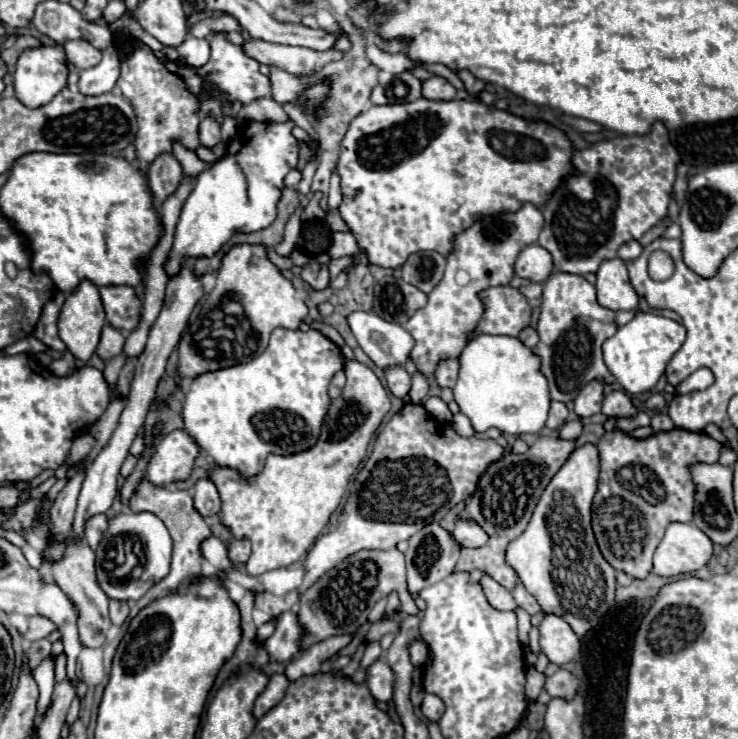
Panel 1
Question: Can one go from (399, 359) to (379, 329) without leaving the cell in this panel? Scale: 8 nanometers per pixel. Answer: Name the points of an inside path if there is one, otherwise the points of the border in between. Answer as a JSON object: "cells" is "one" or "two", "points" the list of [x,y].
{"cells":"one","points":[[396,339]]}

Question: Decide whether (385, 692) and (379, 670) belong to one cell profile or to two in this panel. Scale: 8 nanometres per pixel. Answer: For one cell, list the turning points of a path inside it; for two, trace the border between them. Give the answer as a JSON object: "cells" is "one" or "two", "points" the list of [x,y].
{"cells":"one","points":[[385,682]]}

